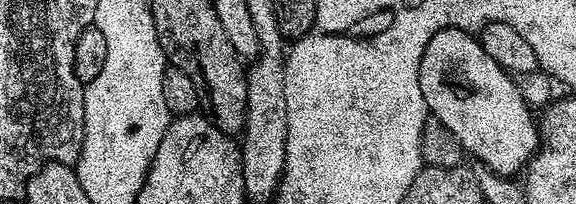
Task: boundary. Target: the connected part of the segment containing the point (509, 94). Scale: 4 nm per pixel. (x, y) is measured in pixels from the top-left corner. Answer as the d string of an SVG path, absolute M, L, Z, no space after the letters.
M442 28L433 34L419 67L428 113L456 136L464 153L472 152L480 165L508 178L524 171L541 139L536 117L531 117L532 109L523 100L520 85L511 80L507 71L485 54L478 39L461 28Z

